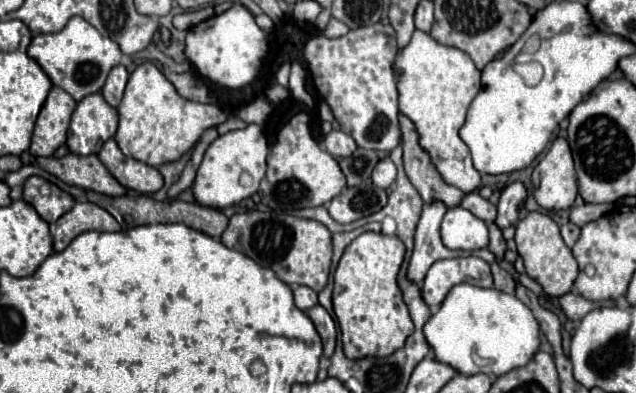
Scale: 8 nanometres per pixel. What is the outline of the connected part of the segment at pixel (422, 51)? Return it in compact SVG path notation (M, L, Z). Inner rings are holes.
M416 29L410 43L396 53L394 59L396 87L400 107L416 131L420 147L430 155L432 165L448 185L458 187L464 193L472 193L480 187L480 173L474 169L468 147L458 137L458 129L464 125L466 111L480 91L480 71L474 61L460 49L440 45L428 33Z

